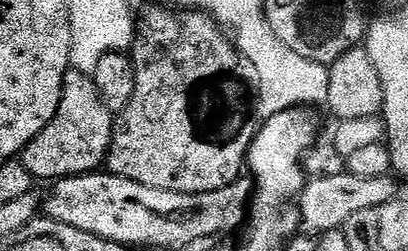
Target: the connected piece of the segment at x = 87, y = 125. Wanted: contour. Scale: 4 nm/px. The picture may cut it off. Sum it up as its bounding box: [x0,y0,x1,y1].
[20,72,115,182]

